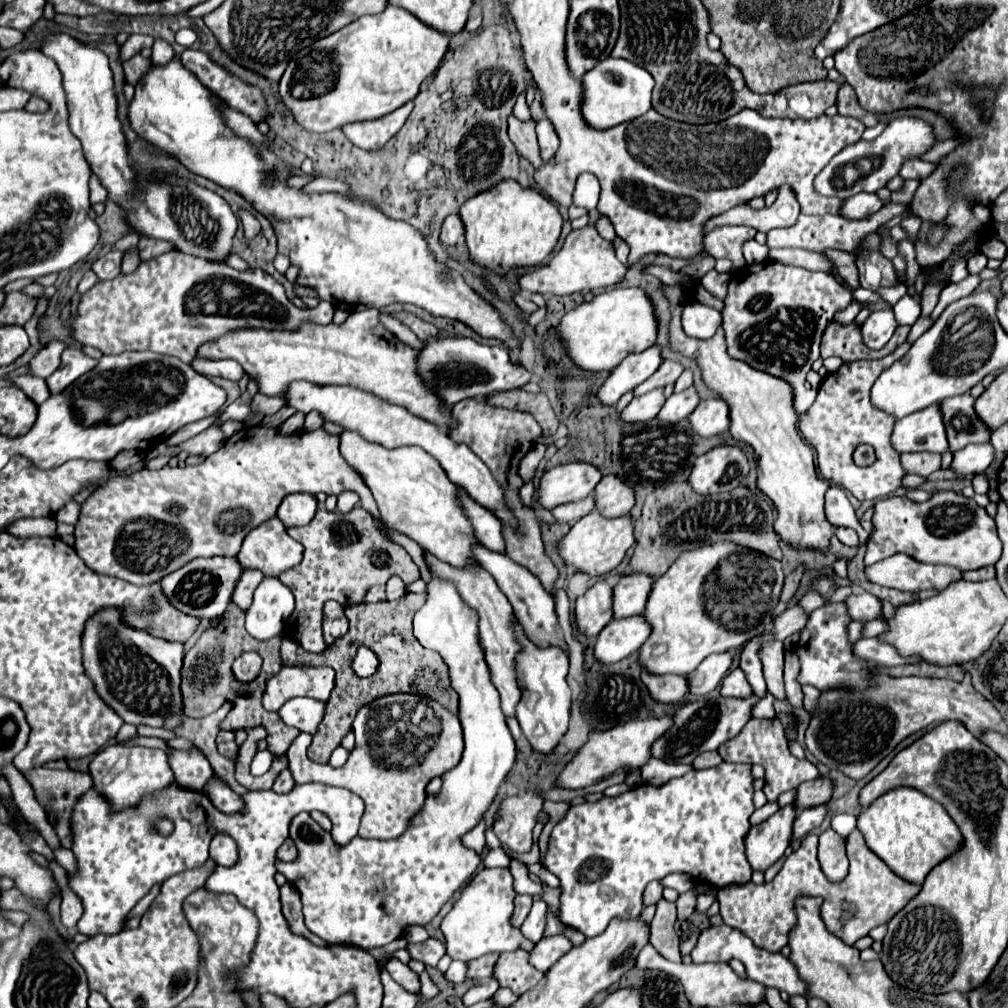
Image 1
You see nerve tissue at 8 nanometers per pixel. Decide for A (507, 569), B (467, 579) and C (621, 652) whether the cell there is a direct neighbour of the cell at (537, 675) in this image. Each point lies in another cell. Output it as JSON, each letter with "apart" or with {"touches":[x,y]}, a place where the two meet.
{"A":{"touches":[535,643]},"B":{"touches":[515,667]},"C":"apart"}

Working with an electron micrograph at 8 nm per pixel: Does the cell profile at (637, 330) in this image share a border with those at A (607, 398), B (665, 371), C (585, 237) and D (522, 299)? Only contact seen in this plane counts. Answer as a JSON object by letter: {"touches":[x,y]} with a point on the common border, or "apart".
{"A":{"touches":[632,353]},"B":"apart","C":{"touches":[608,288]},"D":"apart"}

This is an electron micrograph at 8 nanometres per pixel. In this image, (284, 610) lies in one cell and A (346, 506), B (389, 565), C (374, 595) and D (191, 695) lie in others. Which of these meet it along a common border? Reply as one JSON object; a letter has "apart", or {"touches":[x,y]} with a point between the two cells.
{"A":"apart","B":{"touches":[293,598]},"C":"apart","D":{"touches":[255,637]}}

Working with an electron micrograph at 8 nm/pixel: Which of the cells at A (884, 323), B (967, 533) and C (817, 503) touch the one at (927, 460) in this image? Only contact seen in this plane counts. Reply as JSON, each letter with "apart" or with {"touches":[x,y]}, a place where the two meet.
{"A":"apart","B":"apart","C":"apart"}

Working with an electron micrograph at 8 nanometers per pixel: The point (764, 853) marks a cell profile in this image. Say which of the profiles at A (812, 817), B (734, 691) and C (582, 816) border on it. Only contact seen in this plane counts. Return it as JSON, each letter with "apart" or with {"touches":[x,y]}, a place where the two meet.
{"A":{"touches":[793,824]},"B":"apart","C":{"touches":[745,850]}}

